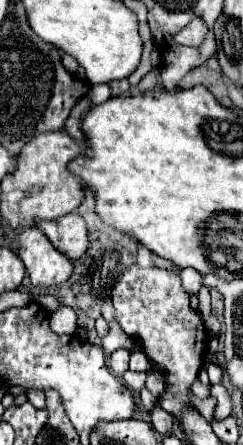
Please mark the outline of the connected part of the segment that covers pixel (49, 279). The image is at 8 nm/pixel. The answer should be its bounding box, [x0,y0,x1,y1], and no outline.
[17,227,73,287]

